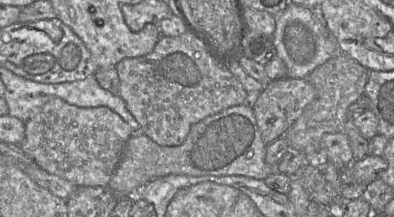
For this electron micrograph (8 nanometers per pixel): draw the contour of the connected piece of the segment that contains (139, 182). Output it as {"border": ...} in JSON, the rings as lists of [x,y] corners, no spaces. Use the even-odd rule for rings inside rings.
{"border":[[[243,104],[233,106],[194,124],[183,144],[179,146],[160,146],[145,134],[134,133],[125,145],[108,186],[119,197],[137,197],[137,193],[151,180],[167,175],[241,175],[264,180],[275,170],[275,166],[267,164],[265,160],[266,146],[261,138],[253,108]]]}

